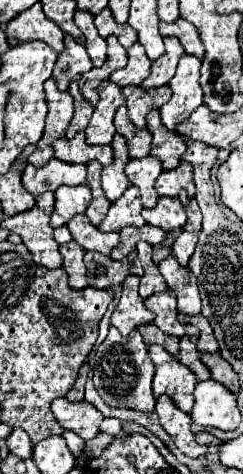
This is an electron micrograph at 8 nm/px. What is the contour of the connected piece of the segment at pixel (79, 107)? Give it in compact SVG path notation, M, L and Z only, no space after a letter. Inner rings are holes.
M72 80L70 82L70 88L68 88L70 96L74 98L74 118L66 130L66 138L74 138L76 132L82 132L86 130L88 122L90 122L90 116L94 112L94 106L90 102L86 102L78 90L78 80Z

